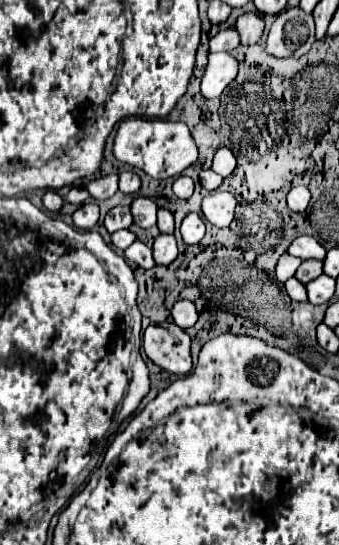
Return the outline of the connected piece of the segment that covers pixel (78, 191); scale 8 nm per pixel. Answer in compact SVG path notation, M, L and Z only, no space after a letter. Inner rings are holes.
M73 186L71 190L69 190L69 194L67 194L67 198L65 198L67 202L71 202L71 204L83 204L83 202L87 202L89 200L89 192L87 192L87 188L85 186Z

